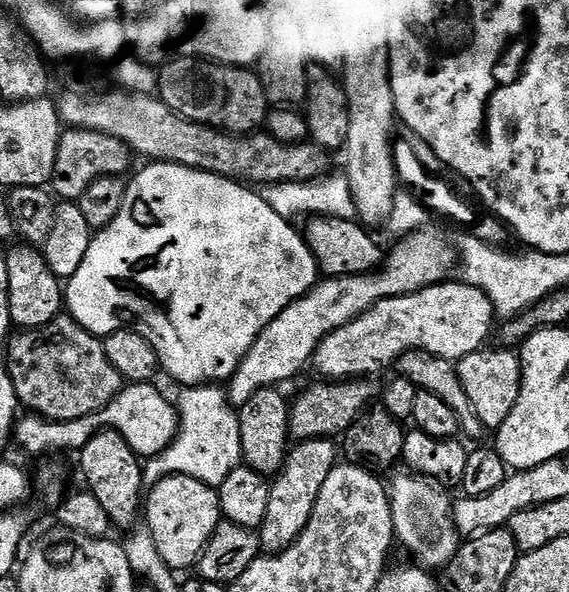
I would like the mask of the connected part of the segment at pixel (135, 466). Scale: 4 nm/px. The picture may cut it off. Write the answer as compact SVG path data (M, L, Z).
M110 428L102 430L99 434L85 444L83 450L78 451L79 470L87 481L86 489L105 508L105 516L109 516L112 527L116 531L130 532L135 529L141 518L141 507L145 502L145 485L143 483L144 463L139 455L129 448L125 436L121 436Z

